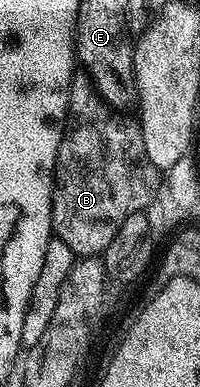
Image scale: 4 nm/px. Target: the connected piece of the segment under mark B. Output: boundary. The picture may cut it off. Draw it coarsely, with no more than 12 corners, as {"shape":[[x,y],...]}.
{"shape":[[71,78],[51,228],[102,255],[161,186],[143,131]]}

